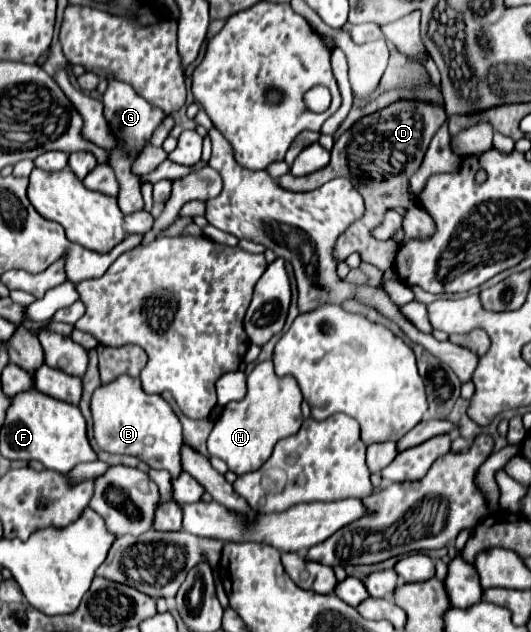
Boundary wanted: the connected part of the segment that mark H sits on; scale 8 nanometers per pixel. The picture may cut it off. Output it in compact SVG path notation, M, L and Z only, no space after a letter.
M262 361L248 375L248 391L240 401L232 401L224 407L220 419L208 437L208 453L226 461L228 469L236 475L244 475L262 467L272 455L278 439L294 435L302 425L302 393L292 377L276 377L272 361Z

